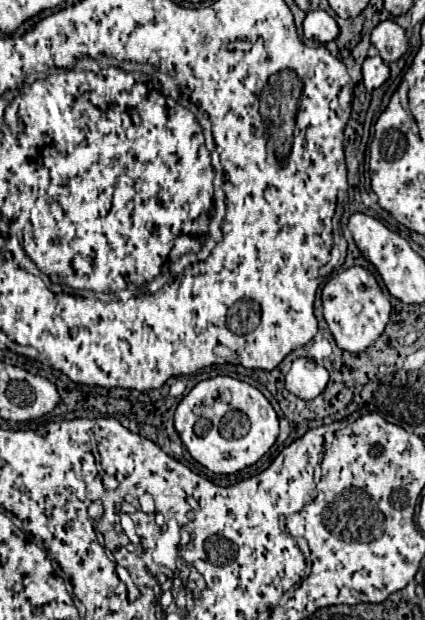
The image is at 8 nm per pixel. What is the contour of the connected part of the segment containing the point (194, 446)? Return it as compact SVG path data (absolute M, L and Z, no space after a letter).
M230 376L200 380L178 404L174 426L190 456L214 474L234 474L258 462L278 436L278 416L266 396Z

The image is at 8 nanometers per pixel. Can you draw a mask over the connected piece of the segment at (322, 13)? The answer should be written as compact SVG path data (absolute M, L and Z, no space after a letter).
M322 8L318 10L310 10L302 22L304 28L304 36L308 40L316 40L320 44L326 44L330 40L334 40L338 36L338 24L336 20Z

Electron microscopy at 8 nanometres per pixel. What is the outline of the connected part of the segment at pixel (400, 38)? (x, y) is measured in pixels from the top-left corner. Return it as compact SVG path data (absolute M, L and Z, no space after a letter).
M392 20L380 22L372 34L370 34L370 42L372 46L378 50L380 58L390 64L394 60L398 60L406 50L408 50L408 40L406 40L406 32Z

